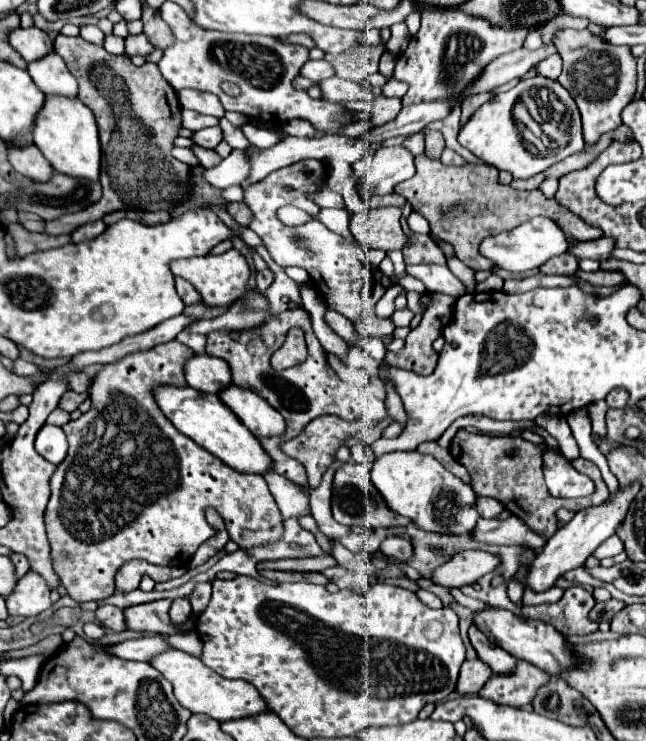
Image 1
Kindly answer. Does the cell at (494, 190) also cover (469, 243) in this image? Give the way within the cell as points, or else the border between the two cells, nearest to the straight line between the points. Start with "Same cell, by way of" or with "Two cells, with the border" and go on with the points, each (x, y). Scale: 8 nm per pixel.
Same cell, by way of (465, 244)

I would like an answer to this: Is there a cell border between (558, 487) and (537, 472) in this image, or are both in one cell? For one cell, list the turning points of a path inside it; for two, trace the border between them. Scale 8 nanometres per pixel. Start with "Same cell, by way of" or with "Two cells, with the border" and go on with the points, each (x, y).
Two cells, with the border (552, 449), (548, 450), (545, 453), (545, 455), (543, 455), (542, 466), (544, 480), (547, 489), (549, 490), (549, 493), (556, 498), (584, 498)

